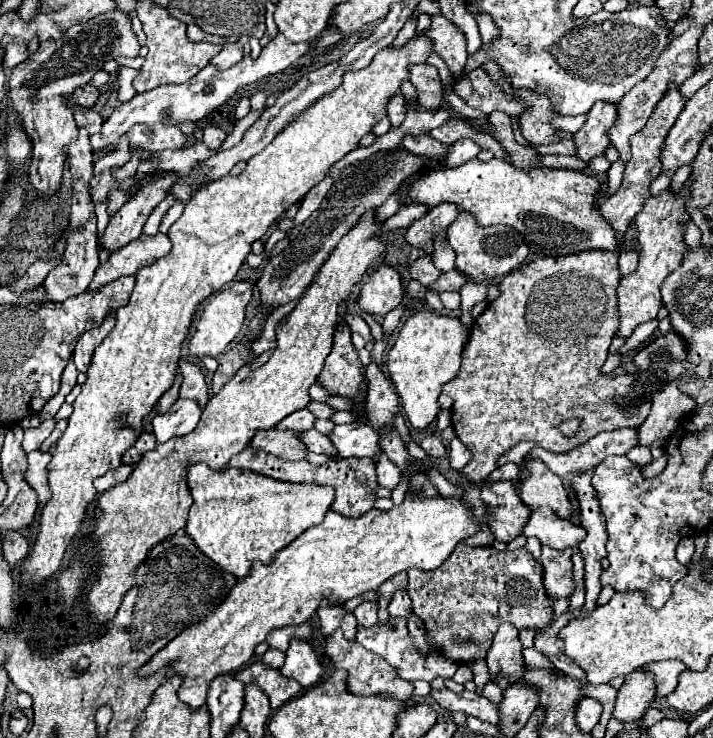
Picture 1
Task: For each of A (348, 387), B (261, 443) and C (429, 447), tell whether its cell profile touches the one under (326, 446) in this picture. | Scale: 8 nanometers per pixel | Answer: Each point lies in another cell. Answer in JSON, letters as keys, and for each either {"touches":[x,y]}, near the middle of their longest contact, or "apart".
{"A":"apart","B":{"touches":[304,442]},"C":"apart"}

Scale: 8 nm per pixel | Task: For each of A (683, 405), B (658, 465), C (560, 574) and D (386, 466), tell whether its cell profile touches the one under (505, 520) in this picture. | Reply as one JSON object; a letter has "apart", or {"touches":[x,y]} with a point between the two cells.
{"A":"apart","B":"apart","C":"apart","D":"apart"}

